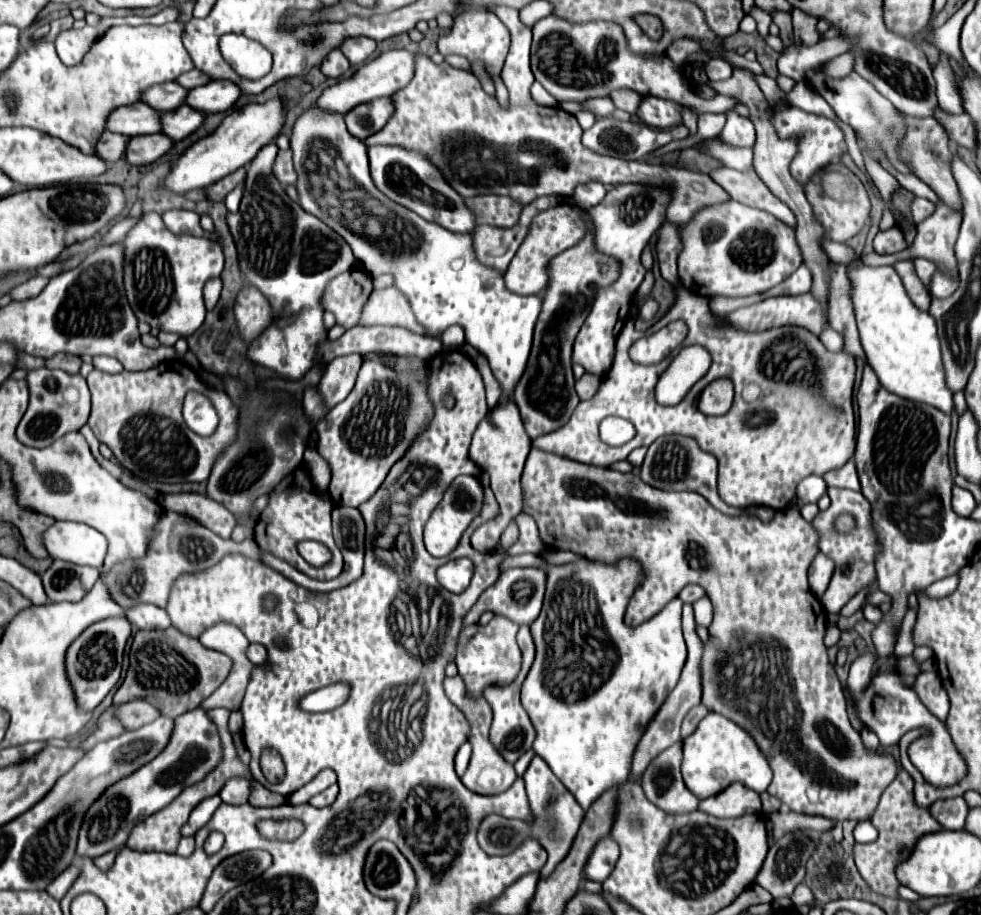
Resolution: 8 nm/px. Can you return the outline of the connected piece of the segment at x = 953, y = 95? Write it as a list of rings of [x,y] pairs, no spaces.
[[[942,54],[938,66],[934,68],[934,78],[936,78],[936,98],[942,110],[950,114],[962,114],[962,98],[956,88],[956,76],[952,74],[952,66],[948,64],[948,58]]]

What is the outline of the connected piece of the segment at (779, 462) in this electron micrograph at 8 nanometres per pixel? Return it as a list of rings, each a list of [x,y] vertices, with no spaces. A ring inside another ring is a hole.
[[[678,288],[676,304],[650,330],[636,332],[632,324],[624,326],[624,330],[616,342],[616,358],[614,358],[612,370],[608,372],[606,380],[602,382],[598,394],[592,400],[580,402],[566,426],[562,426],[556,432],[550,432],[550,434],[536,438],[532,442],[532,446],[540,448],[544,452],[552,452],[556,456],[564,456],[564,458],[582,462],[582,464],[594,464],[594,466],[608,468],[614,462],[626,460],[626,456],[634,448],[650,446],[660,436],[668,436],[668,434],[690,436],[698,442],[698,446],[704,452],[710,452],[716,456],[716,460],[718,460],[718,492],[720,492],[720,498],[728,506],[746,508],[746,506],[756,504],[756,506],[770,506],[774,510],[784,510],[790,506],[790,502],[796,494],[796,486],[802,478],[806,478],[810,474],[822,476],[828,470],[836,470],[836,468],[844,466],[850,460],[850,448],[852,448],[852,456],[854,456],[854,448],[856,448],[856,420],[854,420],[854,408],[852,408],[854,374],[856,374],[856,362],[852,356],[848,356],[846,352],[838,352],[838,354],[828,352],[822,346],[822,342],[818,340],[818,336],[814,336],[812,332],[808,332],[804,328],[782,326],[782,328],[772,328],[772,330],[764,330],[764,332],[740,332],[740,330],[734,330],[730,326],[720,326],[714,322],[714,316],[708,308],[708,302],[702,296],[698,296],[686,288],[684,290]],[[672,320],[684,320],[688,324],[686,340],[678,348],[674,348],[662,362],[658,362],[654,366],[640,366],[640,364],[632,362],[632,358],[628,354],[630,346],[638,338],[648,336],[652,330],[664,328],[666,322],[672,322]],[[692,344],[700,344],[712,354],[710,370],[706,372],[706,376],[702,380],[698,380],[692,386],[692,392],[688,392],[680,404],[676,404],[676,406],[658,404],[654,400],[654,388],[656,388],[658,378],[668,368],[672,358],[680,352],[680,348],[692,346]],[[802,354],[804,354],[804,358],[806,358],[806,354],[812,354],[812,360],[814,360],[814,376],[812,378],[814,380],[808,380],[808,378],[798,380],[796,374],[792,374],[790,362],[792,362],[792,358],[802,358]],[[716,378],[730,378],[734,382],[734,388],[736,388],[734,404],[726,416],[704,416],[700,410],[696,410],[692,406],[692,400],[700,394],[700,388],[704,388],[710,380],[716,380]],[[746,384],[760,386],[760,396],[754,402],[746,402],[742,398],[742,388]],[[606,416],[620,416],[620,418],[630,420],[636,428],[636,436],[628,444],[618,446],[618,448],[604,444],[598,436],[598,426]]]

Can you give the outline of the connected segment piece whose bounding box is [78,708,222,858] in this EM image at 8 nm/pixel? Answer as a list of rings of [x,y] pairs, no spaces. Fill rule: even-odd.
[[[202,708],[176,718],[168,746],[152,762],[112,784],[86,812],[78,838],[78,856],[98,858],[110,850],[122,848],[130,830],[138,822],[168,806],[186,786],[200,782],[220,762],[220,758],[222,746],[218,730]]]

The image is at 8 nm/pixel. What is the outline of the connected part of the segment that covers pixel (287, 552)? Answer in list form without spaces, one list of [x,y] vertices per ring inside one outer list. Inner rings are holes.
[[[298,466],[268,494],[268,506],[262,510],[260,520],[256,522],[256,542],[262,550],[282,558],[311,578],[336,578],[343,569],[344,561],[332,534],[332,509],[333,503],[328,493],[323,494],[316,490],[316,486],[310,480],[308,468]],[[298,540],[314,540],[324,544],[332,553],[331,562],[320,568],[308,564],[296,550]]]

